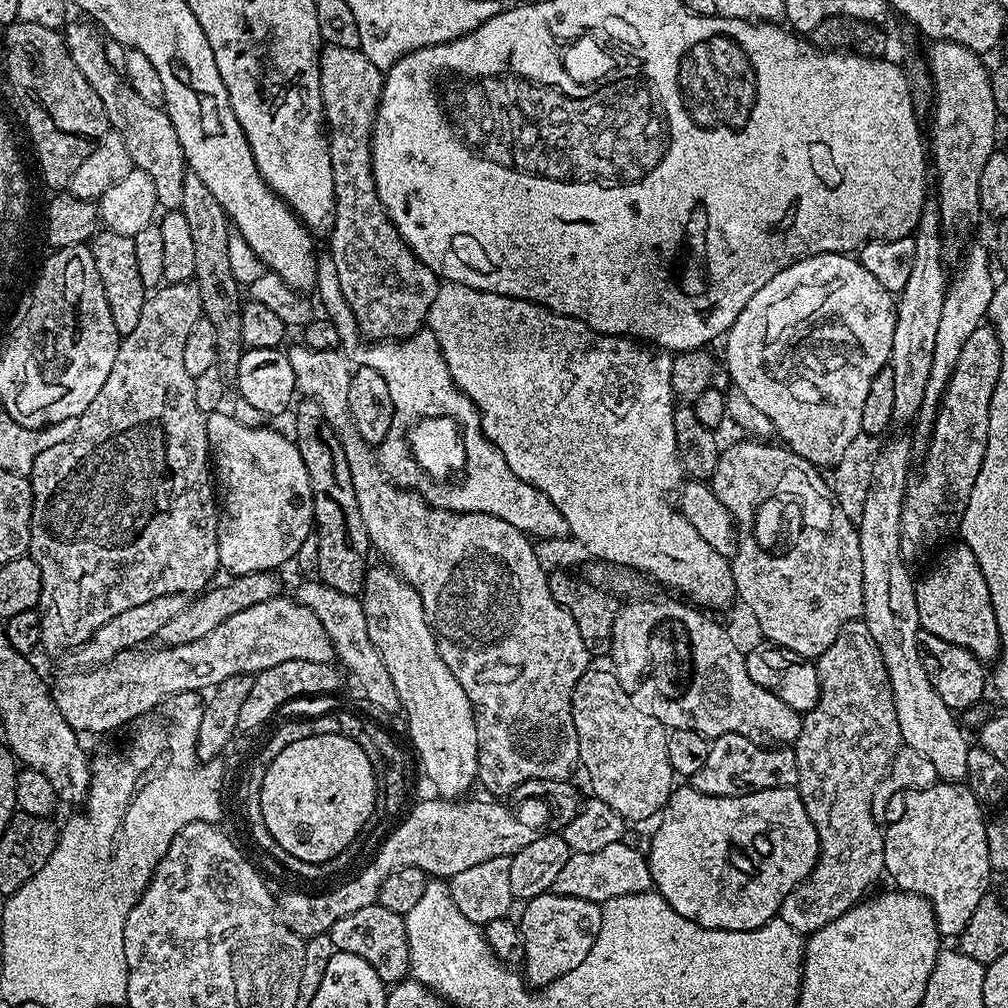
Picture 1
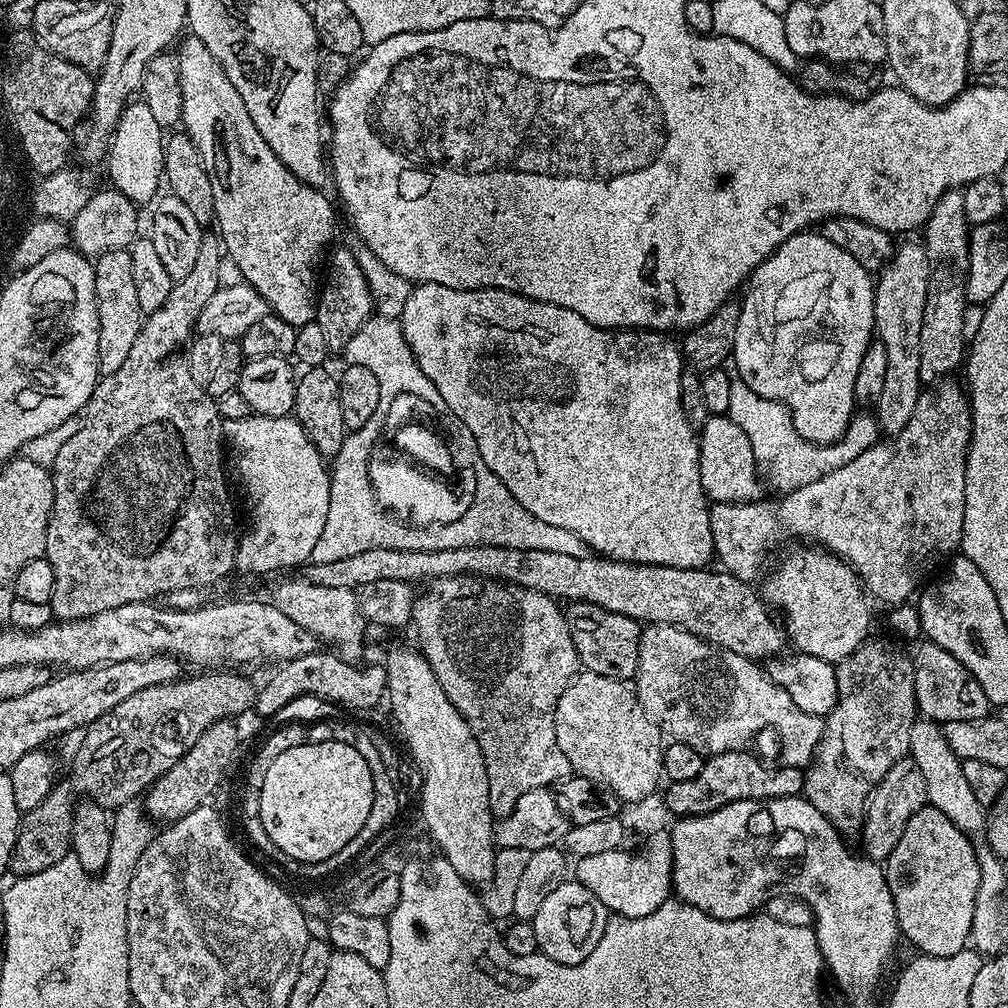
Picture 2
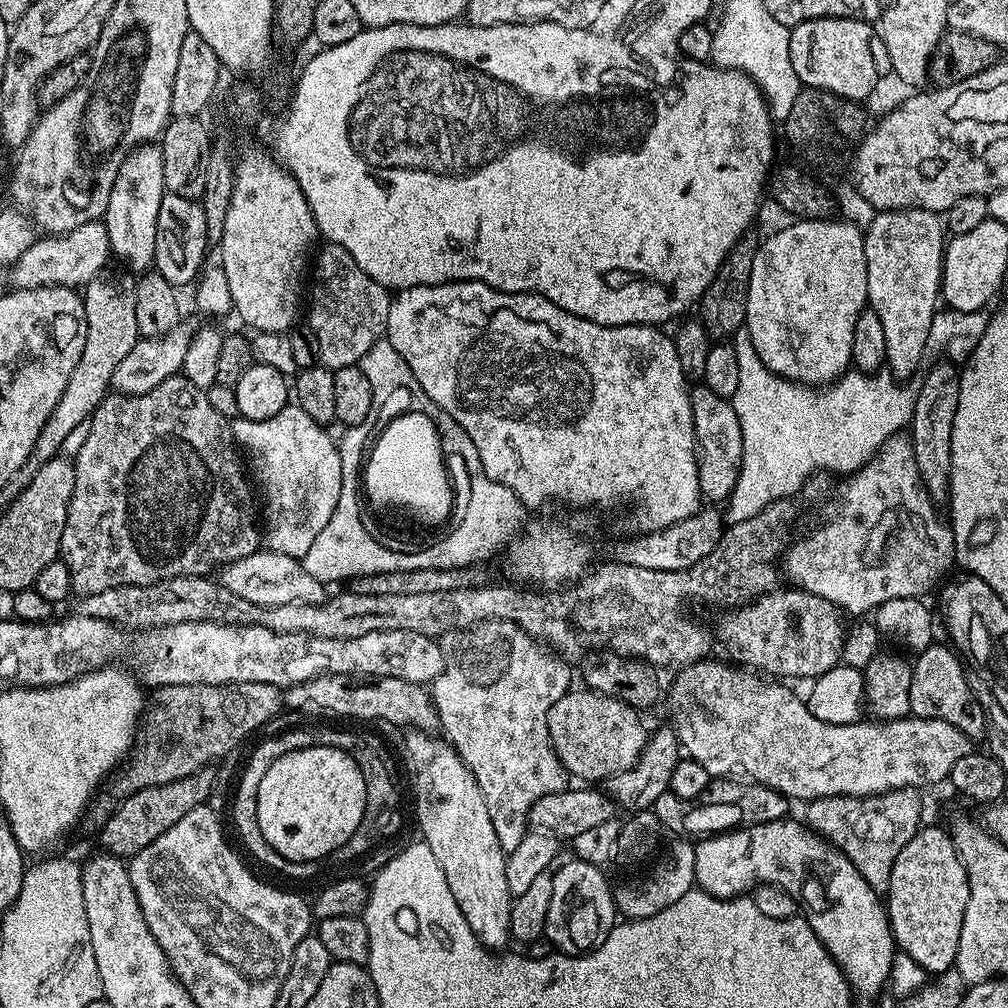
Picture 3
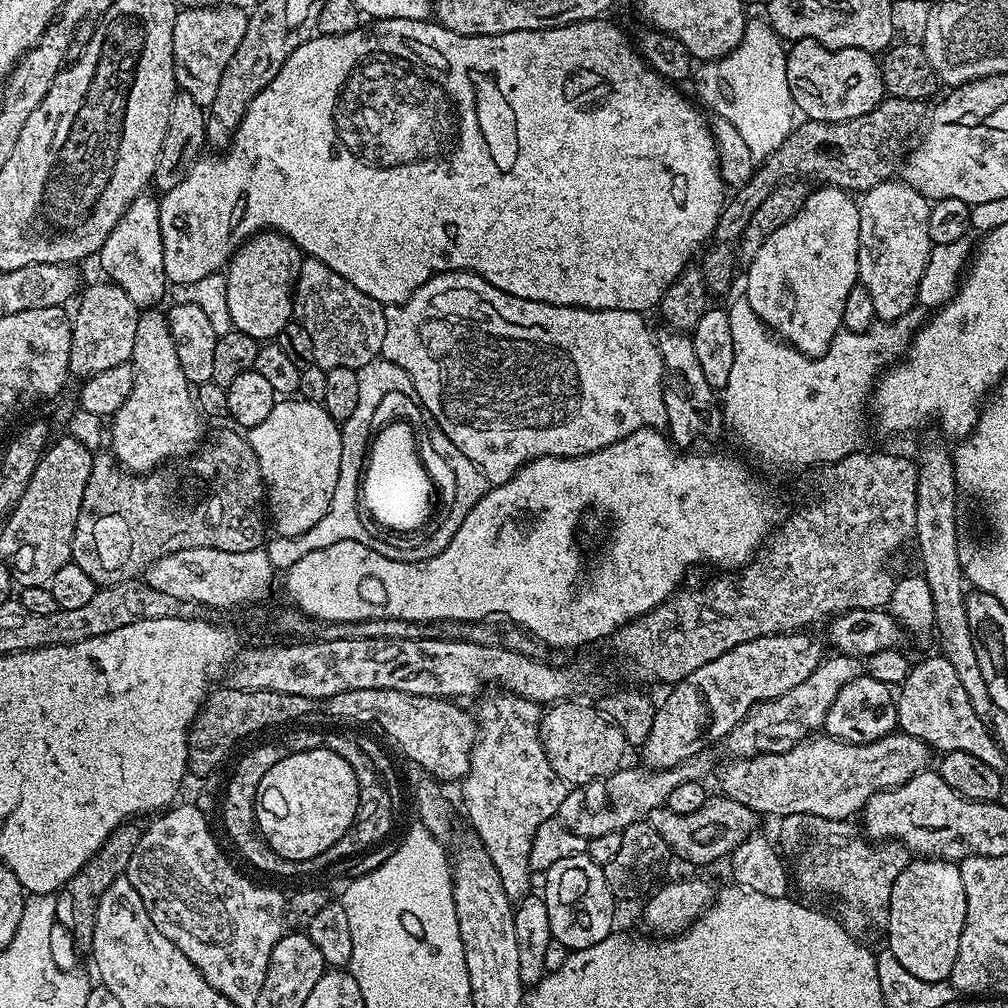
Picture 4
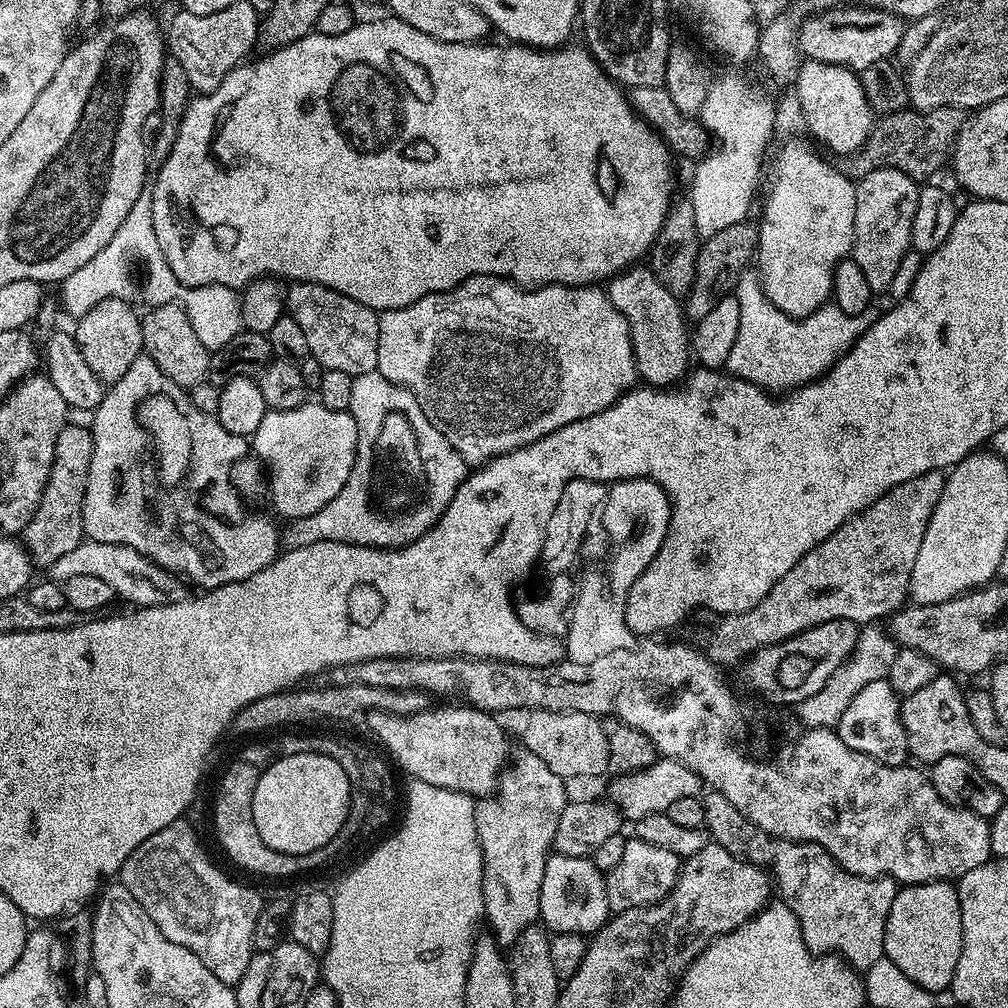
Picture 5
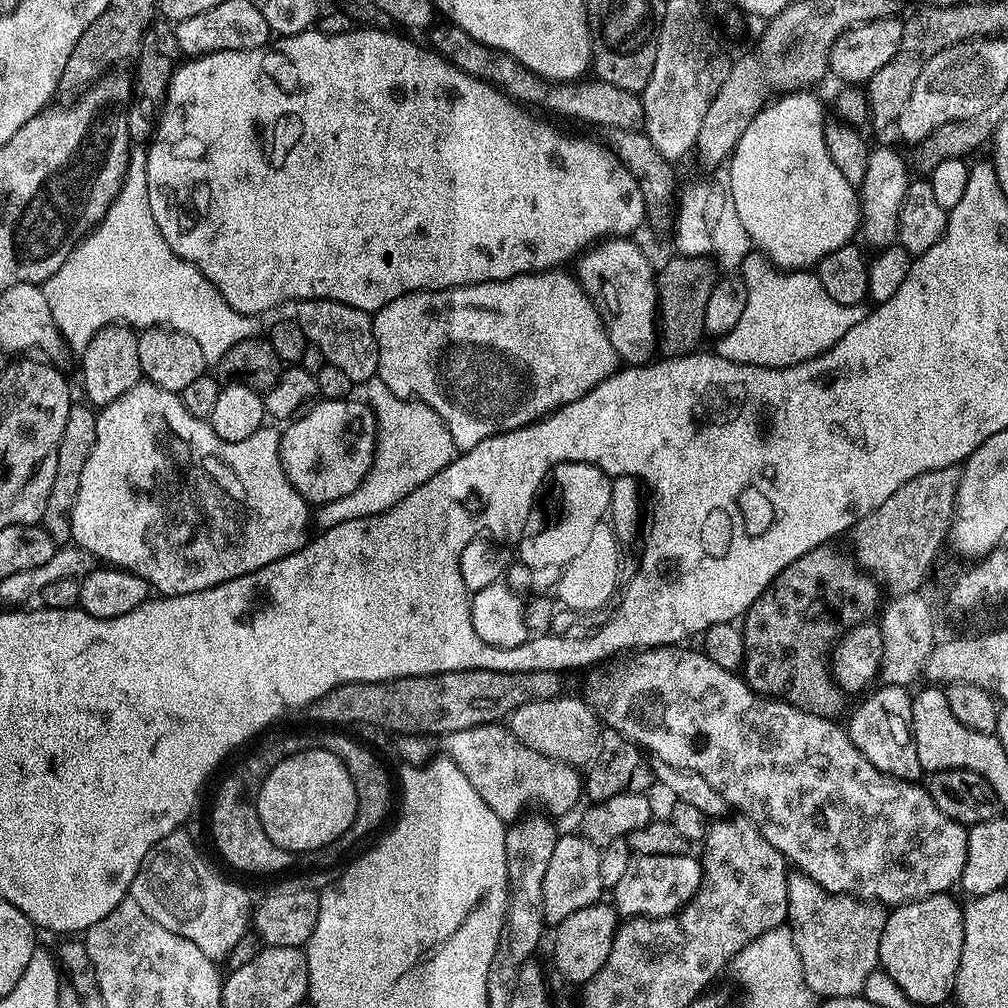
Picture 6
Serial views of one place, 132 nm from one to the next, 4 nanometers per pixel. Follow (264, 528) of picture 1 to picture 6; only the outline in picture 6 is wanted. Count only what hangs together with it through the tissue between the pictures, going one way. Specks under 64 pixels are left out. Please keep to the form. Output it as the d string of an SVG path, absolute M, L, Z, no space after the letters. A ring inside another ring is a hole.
M356 398L343 400L321 399L313 403L312 407L303 416L296 417L287 425L288 429L280 432L280 461L282 470L290 482L290 486L308 501L309 505L319 506L329 504L338 498L346 498L366 478L372 465L372 455L376 453L376 438L373 425L376 416L367 403L356 401Z

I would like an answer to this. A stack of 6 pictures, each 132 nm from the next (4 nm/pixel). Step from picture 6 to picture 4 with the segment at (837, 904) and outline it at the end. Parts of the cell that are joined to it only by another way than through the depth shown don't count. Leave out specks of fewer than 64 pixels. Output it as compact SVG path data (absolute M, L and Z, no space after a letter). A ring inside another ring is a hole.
M790 814L779 821L780 840L778 848L785 861L790 865L791 875L805 888L812 892L829 892L841 900L838 919L841 926L852 936L864 938L867 932L876 932L888 922L888 903L890 890L898 882L898 874L906 870L910 853L899 842L869 842L867 839L855 840L848 832L840 832L841 821L818 818L814 814Z

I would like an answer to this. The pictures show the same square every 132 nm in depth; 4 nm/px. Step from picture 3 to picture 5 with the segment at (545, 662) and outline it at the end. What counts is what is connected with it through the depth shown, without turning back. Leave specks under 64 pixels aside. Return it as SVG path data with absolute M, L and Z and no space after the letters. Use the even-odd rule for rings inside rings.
M527 750L511 757L510 763L500 773L500 783L495 793L481 799L476 804L476 829L478 842L484 859L484 877L482 878L482 894L484 895L484 914L489 924L491 935L501 949L511 949L514 942L526 929L533 927L540 920L540 899L542 898L542 874L546 870L546 862L553 851L552 839L558 830L558 820L562 810L570 802L563 776L554 774L538 754ZM532 816L546 816L548 820L530 820Z

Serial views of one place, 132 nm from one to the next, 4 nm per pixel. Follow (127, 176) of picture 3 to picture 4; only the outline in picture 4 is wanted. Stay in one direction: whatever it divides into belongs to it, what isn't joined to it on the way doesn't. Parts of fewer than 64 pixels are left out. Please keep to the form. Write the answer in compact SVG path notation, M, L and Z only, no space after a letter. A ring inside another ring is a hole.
M148 195L136 196L96 256L97 262L100 262L107 275L105 277L126 291L130 300L141 310L157 307L157 303L165 296L170 286L168 274L165 272L165 250L162 246L162 206L157 197L154 199Z

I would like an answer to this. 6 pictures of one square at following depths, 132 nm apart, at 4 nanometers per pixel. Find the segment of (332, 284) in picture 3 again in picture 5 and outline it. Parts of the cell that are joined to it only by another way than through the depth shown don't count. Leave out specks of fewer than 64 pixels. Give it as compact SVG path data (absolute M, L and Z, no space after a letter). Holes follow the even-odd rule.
M296 282L287 289L286 312L301 326L303 333L306 334L311 359L318 361L321 368L342 370L342 374L350 374L352 377L376 371L380 318L375 308L367 308L362 302L354 302L354 298L346 298L346 294L330 290L330 286L314 282Z

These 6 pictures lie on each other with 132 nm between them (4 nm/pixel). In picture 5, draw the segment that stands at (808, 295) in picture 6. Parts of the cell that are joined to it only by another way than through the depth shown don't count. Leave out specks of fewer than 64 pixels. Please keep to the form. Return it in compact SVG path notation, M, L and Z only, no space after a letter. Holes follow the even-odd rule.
M752 270L738 278L734 294L738 298L740 322L738 338L730 349L727 371L739 380L747 379L772 394L787 394L793 388L819 380L836 365L874 319L871 311L857 316L846 314L835 302L829 302L803 318L787 316L770 302L770 298L766 298L759 275Z

